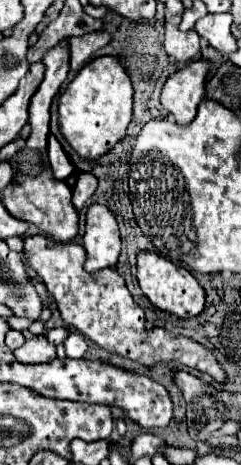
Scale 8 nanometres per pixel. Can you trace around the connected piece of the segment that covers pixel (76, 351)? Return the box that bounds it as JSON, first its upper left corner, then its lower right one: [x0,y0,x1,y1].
[65,332,87,358]

